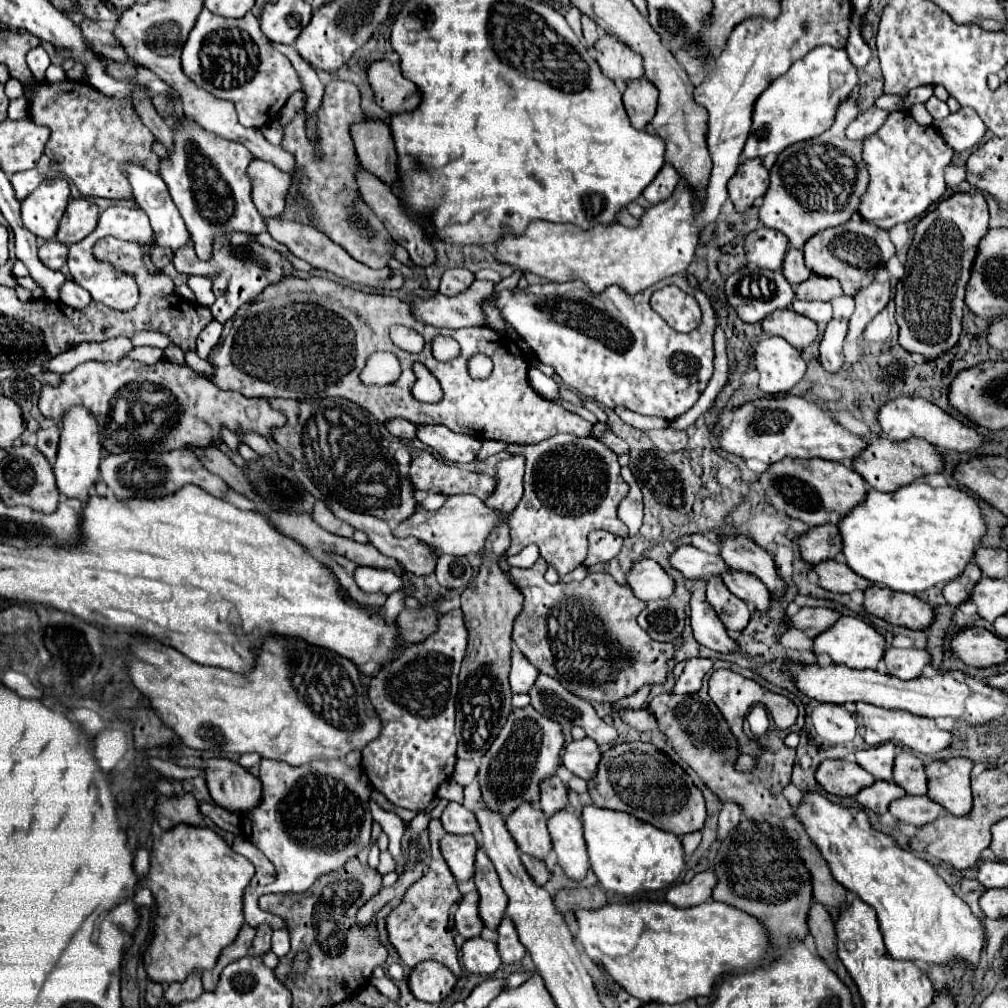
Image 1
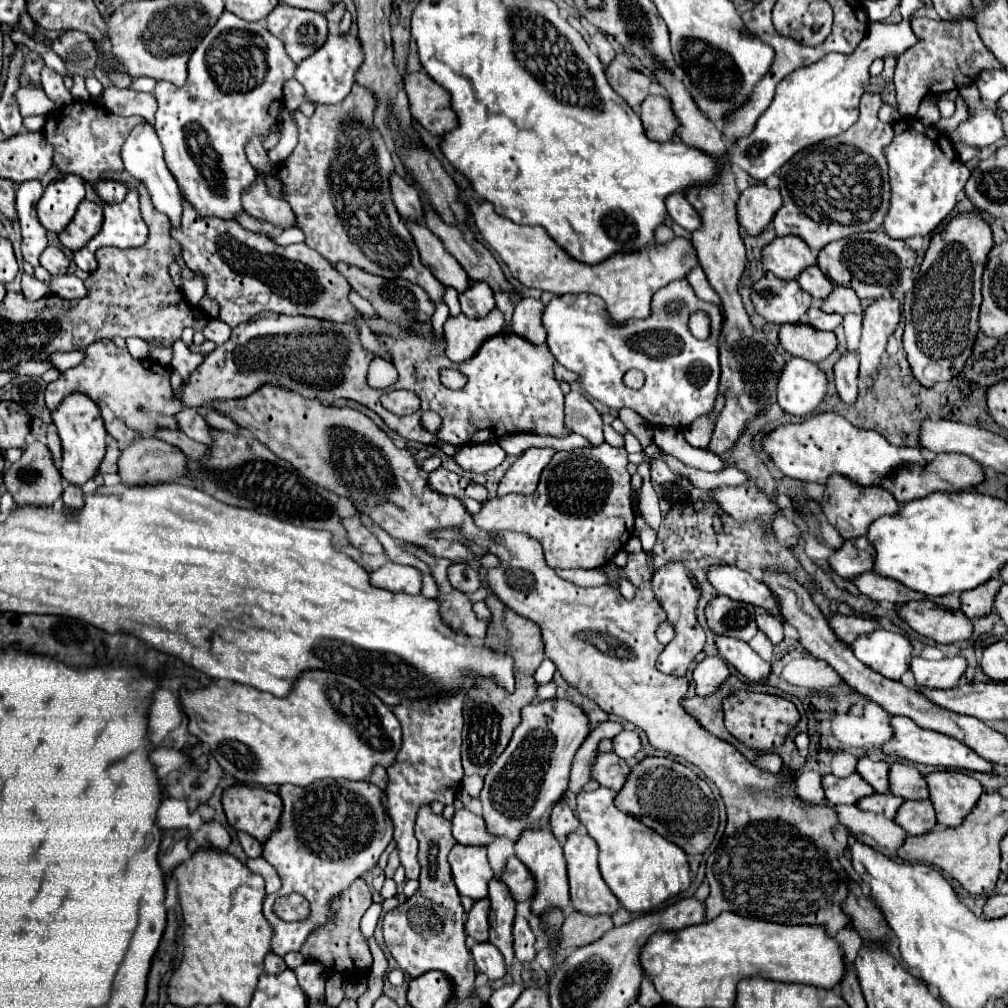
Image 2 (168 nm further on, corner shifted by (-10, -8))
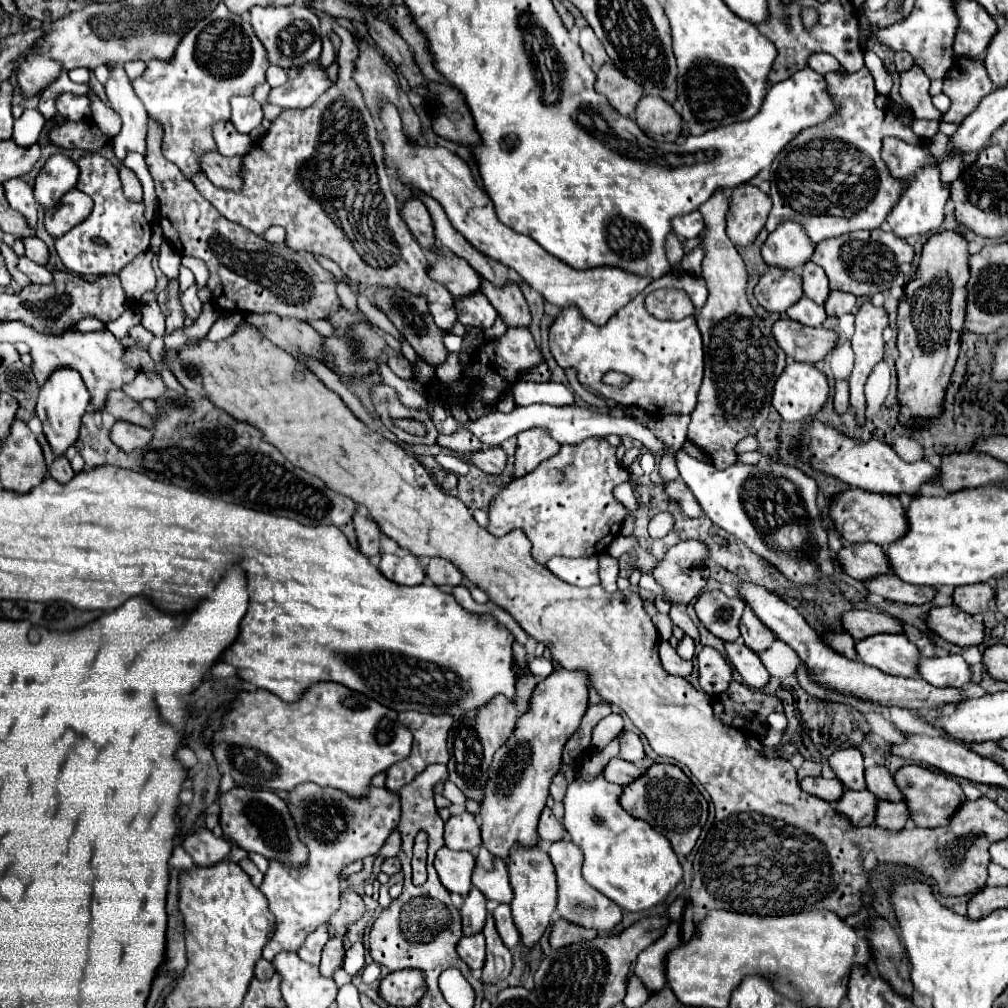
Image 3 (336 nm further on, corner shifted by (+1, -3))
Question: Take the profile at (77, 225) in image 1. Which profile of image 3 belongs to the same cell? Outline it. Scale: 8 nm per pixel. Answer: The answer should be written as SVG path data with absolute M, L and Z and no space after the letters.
M72 189L66 195L66 199L58 203L56 209L46 211L46 219L44 219L46 231L54 239L58 239L66 231L70 231L70 227L76 227L76 223L82 223L82 219L86 219L90 211L92 211L92 199L86 193Z

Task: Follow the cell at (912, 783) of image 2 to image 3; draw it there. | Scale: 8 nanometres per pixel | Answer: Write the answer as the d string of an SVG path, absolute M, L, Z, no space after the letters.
M874 765L866 769L866 783L868 783L868 791L878 795L878 799L904 801L900 787L894 783L894 775L884 765Z

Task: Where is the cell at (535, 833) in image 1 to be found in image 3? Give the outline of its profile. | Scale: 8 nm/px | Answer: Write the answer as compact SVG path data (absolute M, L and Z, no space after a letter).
M516 843L508 855L510 883L514 889L514 899L510 903L514 923L520 931L522 945L534 945L546 931L550 917L556 909L556 875L548 853L540 845L520 845Z

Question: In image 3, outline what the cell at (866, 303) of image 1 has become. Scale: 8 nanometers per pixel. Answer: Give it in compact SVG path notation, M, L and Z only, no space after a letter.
M870 301L858 307L856 331L852 337L852 349L856 353L856 361L850 375L850 405L856 411L858 425L864 423L864 411L866 411L864 383L874 365L884 357L884 339L882 339L884 327L888 327L888 313L884 307L874 307Z

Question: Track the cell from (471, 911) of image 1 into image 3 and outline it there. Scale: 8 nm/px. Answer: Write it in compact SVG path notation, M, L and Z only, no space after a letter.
M472 887L468 897L464 899L460 915L462 915L464 935L474 935L482 931L484 921L486 921L486 899L476 887Z

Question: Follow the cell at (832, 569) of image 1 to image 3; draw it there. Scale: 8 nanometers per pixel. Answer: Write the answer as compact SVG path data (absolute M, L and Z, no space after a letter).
M894 573L874 575L874 579L864 581L864 587L868 589L868 593L876 593L888 601L900 601L900 603L910 603L910 605L922 605L930 601L936 593L934 587L908 585L902 579L898 579Z

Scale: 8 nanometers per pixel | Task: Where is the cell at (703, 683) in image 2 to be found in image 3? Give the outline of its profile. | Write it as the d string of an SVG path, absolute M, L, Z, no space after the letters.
M702 647L702 651L698 653L698 673L700 673L700 687L710 697L726 691L732 679L732 669L728 661L712 647Z

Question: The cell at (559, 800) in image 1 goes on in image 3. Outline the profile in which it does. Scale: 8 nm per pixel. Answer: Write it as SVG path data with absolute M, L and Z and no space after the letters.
M544 807L542 815L540 815L540 823L538 823L540 839L544 839L544 841L558 841L558 839L564 837L564 833L566 833L564 825L554 817L554 813L548 807Z

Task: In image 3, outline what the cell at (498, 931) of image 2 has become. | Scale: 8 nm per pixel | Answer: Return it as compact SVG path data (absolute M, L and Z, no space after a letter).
M492 913L486 917L486 925L482 935L486 937L486 965L482 969L482 981L484 983L496 983L500 979L506 979L512 969L512 953L502 943Z

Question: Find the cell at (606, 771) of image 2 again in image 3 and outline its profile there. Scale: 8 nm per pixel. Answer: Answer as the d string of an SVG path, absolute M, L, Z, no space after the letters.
M614 757L608 761L608 765L604 767L602 771L604 779L610 781L610 783L618 783L618 785L628 785L630 781L634 781L636 777L642 775L642 771L630 763L630 761L624 761L620 757Z

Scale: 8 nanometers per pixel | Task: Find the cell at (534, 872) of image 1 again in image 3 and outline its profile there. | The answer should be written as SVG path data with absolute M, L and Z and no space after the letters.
M484 847L480 849L480 855L476 857L472 883L490 901L496 901L496 903L510 903L512 901L512 887L510 887L506 861L492 855Z

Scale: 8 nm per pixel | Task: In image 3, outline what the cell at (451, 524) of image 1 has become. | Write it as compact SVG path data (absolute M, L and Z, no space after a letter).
M586 439L578 445L562 445L560 453L542 461L534 471L514 479L490 503L488 531L496 537L512 529L522 529L534 547L534 561L546 565L552 557L592 557L608 551L610 543L618 537L626 509L614 499L612 489L628 481L628 471L618 465L616 447L606 439Z

